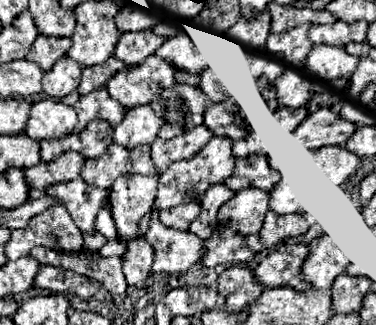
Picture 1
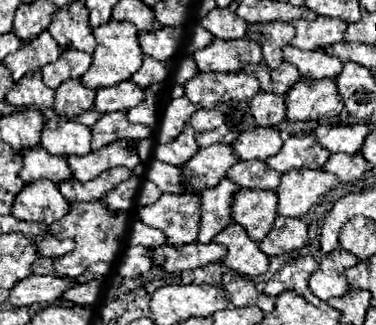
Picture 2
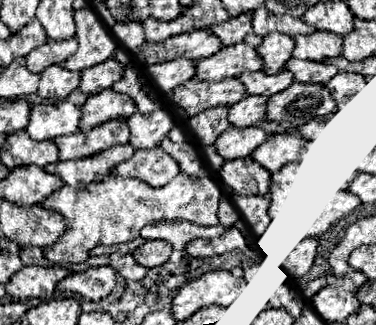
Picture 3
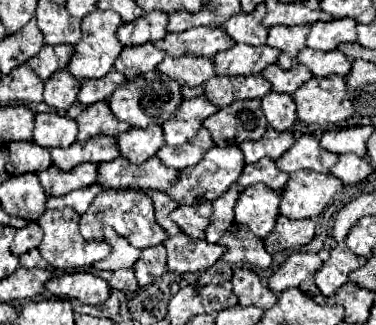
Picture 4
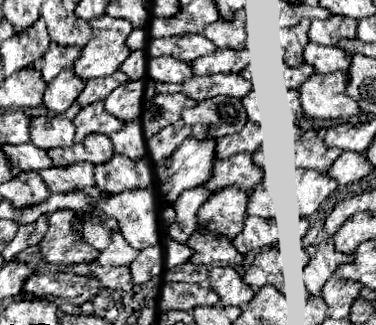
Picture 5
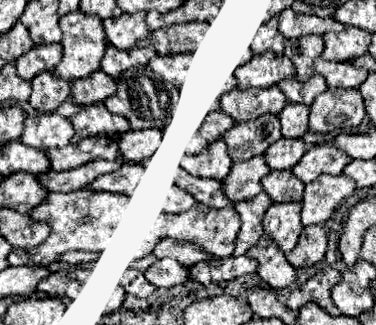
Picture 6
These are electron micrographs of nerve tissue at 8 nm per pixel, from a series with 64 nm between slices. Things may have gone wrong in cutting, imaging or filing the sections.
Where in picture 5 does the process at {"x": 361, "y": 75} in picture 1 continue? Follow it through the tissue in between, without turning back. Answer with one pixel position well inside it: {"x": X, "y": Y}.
{"x": 371, "y": 85}

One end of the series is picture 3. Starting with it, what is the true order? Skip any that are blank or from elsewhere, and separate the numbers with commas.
3, 6, 2, 4, 5, 1

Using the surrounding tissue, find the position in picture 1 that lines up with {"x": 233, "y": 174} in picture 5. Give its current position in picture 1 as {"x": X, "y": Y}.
{"x": 254, "y": 176}

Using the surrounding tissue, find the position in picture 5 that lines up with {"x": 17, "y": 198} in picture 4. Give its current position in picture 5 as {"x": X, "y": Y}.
{"x": 25, "y": 195}

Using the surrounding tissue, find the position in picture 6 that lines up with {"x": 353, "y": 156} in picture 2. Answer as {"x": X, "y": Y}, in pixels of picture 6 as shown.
{"x": 368, "y": 162}

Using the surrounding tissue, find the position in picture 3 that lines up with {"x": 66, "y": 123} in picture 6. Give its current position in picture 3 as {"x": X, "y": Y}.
{"x": 72, "y": 109}

